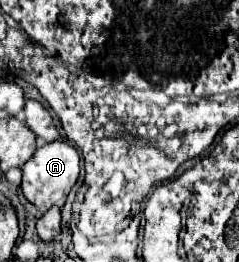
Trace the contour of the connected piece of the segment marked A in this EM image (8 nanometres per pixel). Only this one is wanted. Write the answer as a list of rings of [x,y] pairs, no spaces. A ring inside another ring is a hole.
[[[59,139],[59,141],[53,141],[53,143],[47,143],[47,145],[39,147],[35,151],[33,159],[29,159],[29,163],[25,163],[21,169],[23,169],[21,191],[23,191],[25,199],[29,203],[33,203],[37,209],[49,211],[53,205],[63,207],[65,201],[67,201],[69,191],[77,183],[77,177],[79,177],[79,153],[67,141]]]

